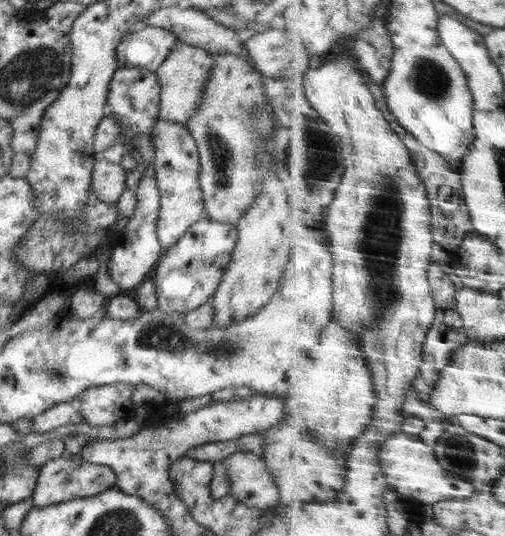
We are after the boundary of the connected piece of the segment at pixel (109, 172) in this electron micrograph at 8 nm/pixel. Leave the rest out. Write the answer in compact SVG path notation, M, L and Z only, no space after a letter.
M96 156L91 175L94 193L107 204L117 205L126 189L126 171L119 164Z

